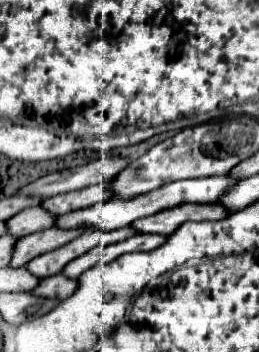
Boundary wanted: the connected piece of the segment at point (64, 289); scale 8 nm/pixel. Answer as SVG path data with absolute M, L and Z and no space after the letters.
M58 273L58 275L52 275L52 277L42 279L40 285L38 285L34 291L30 291L30 293L32 293L32 295L38 295L38 297L60 299L60 301L62 301L62 299L70 297L70 295L76 291L76 287L78 287L78 281L68 279L68 277L64 277L62 273Z

